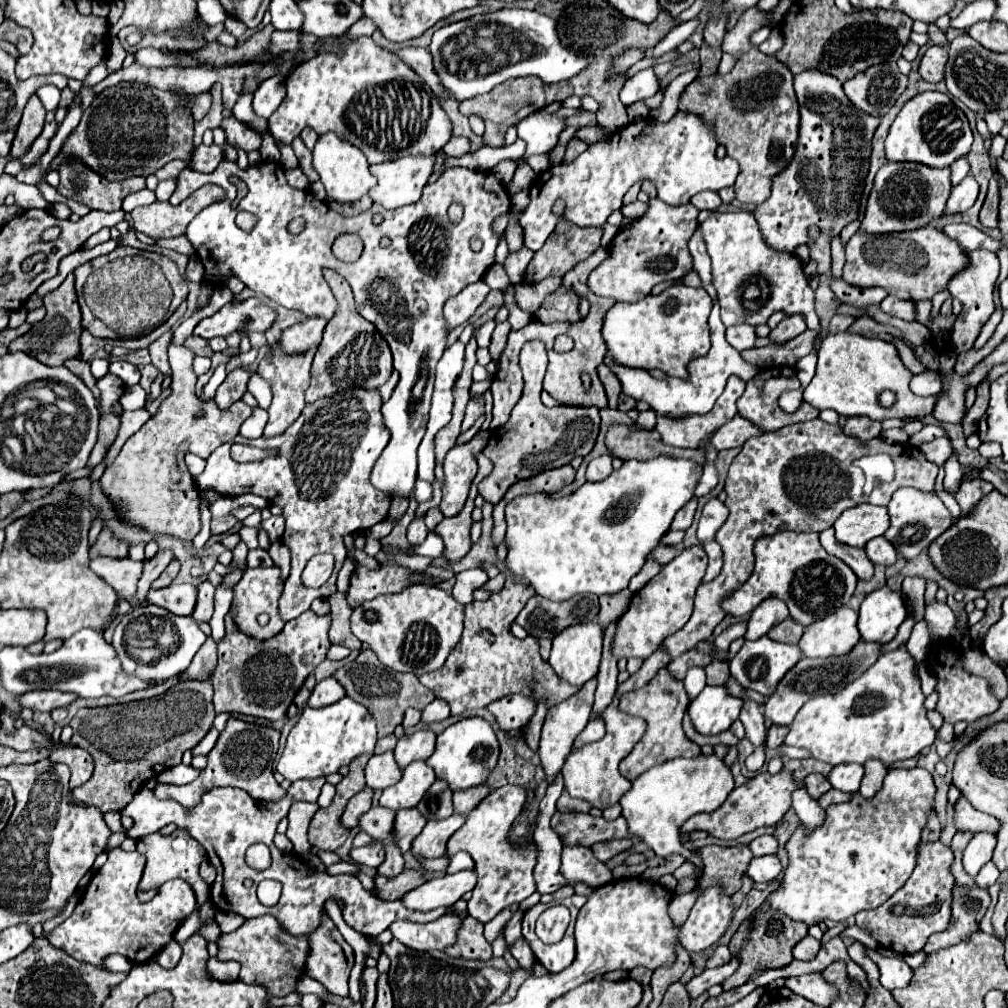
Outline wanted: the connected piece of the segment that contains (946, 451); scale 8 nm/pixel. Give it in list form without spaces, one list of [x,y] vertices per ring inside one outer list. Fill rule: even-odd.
[[[937,437],[937,439],[933,439],[933,441],[927,441],[927,443],[921,443],[921,445],[917,445],[921,451],[923,451],[923,455],[927,455],[927,459],[931,459],[933,463],[937,463],[937,465],[943,465],[945,463],[945,459],[951,455],[951,441],[947,439],[947,437]]]

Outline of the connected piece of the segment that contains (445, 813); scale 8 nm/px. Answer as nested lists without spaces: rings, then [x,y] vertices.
[[[437,779],[431,785],[431,789],[427,791],[427,795],[421,799],[417,809],[427,821],[431,821],[431,819],[447,819],[453,813],[451,791],[449,791],[447,783]]]

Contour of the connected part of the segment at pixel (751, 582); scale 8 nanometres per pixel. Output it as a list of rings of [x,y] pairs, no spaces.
[[[779,531],[769,537],[755,541],[755,569],[751,577],[729,597],[723,599],[721,607],[729,615],[747,615],[763,599],[777,597],[787,603],[791,617],[803,627],[827,617],[837,607],[849,603],[857,577],[847,563],[831,557],[819,543],[819,533],[797,533],[797,531]]]

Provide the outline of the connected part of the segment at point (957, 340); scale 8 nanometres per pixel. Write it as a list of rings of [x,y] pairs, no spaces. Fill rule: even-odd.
[[[977,249],[977,251],[969,251],[969,267],[965,271],[961,271],[961,275],[955,275],[955,279],[951,279],[949,293],[951,293],[951,297],[959,299],[963,305],[963,311],[955,317],[955,325],[953,325],[953,333],[951,333],[951,351],[969,351],[973,347],[975,339],[979,337],[981,327],[987,323],[987,319],[995,311],[993,285],[997,281],[997,275],[999,275],[997,255],[991,251],[985,251],[985,249]]]

